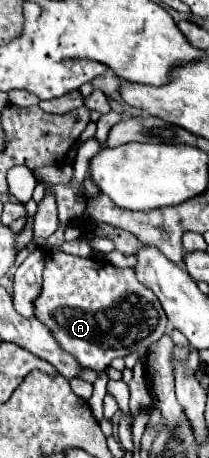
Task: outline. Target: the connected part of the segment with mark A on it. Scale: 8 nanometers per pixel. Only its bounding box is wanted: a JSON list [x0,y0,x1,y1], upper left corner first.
[35,252,167,372]

